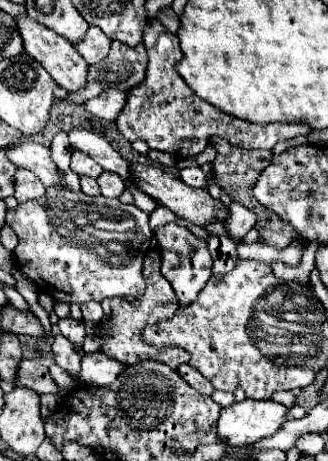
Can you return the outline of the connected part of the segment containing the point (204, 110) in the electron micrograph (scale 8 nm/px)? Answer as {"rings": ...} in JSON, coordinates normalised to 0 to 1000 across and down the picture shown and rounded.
{"rings":[[[457,41],[439,63],[439,102],[451,111],[451,145],[445,167],[427,184],[402,189],[384,210],[378,236],[354,254],[360,284],[390,306],[445,306],[457,323],[506,328],[530,341],[591,341],[628,323],[628,310],[640,310],[646,297],[683,297],[701,310],[750,323],[829,323],[860,302],[890,302],[909,293],[939,293],[951,284],[945,271],[927,267],[817,267],[817,271],[780,271],[744,258],[713,258],[707,249],[689,249],[683,241],[665,241],[659,232],[640,232],[640,223],[622,223],[591,206],[591,197],[543,167],[530,154],[530,137],[555,128],[555,111],[543,102],[543,85],[524,85],[524,106],[506,115],[482,115],[482,80],[500,72],[500,59],[488,46]]]}

